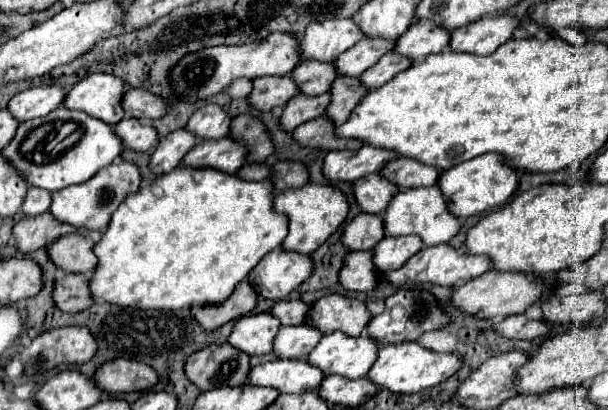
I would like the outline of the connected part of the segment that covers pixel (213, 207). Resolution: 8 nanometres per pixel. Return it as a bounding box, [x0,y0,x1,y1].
[90,168,288,310]

